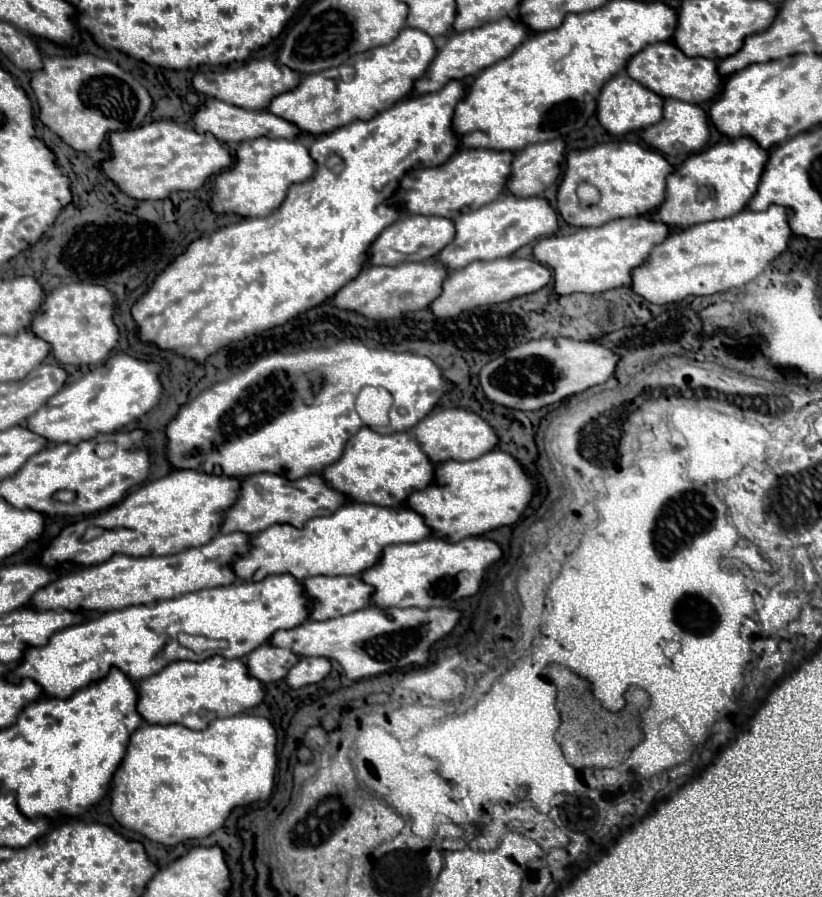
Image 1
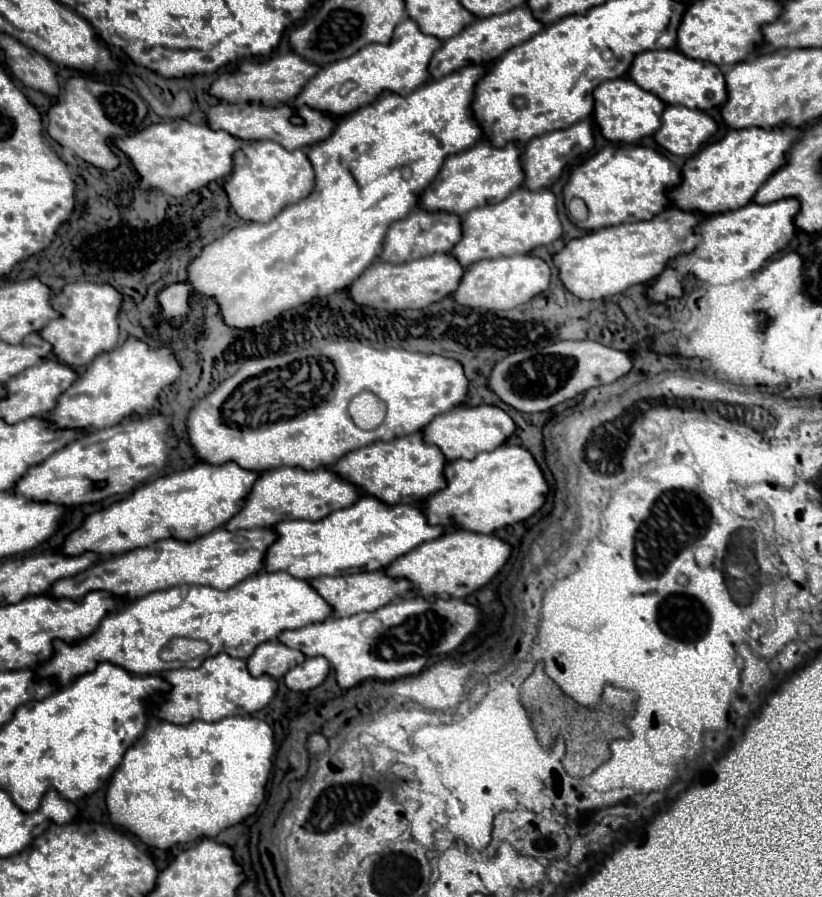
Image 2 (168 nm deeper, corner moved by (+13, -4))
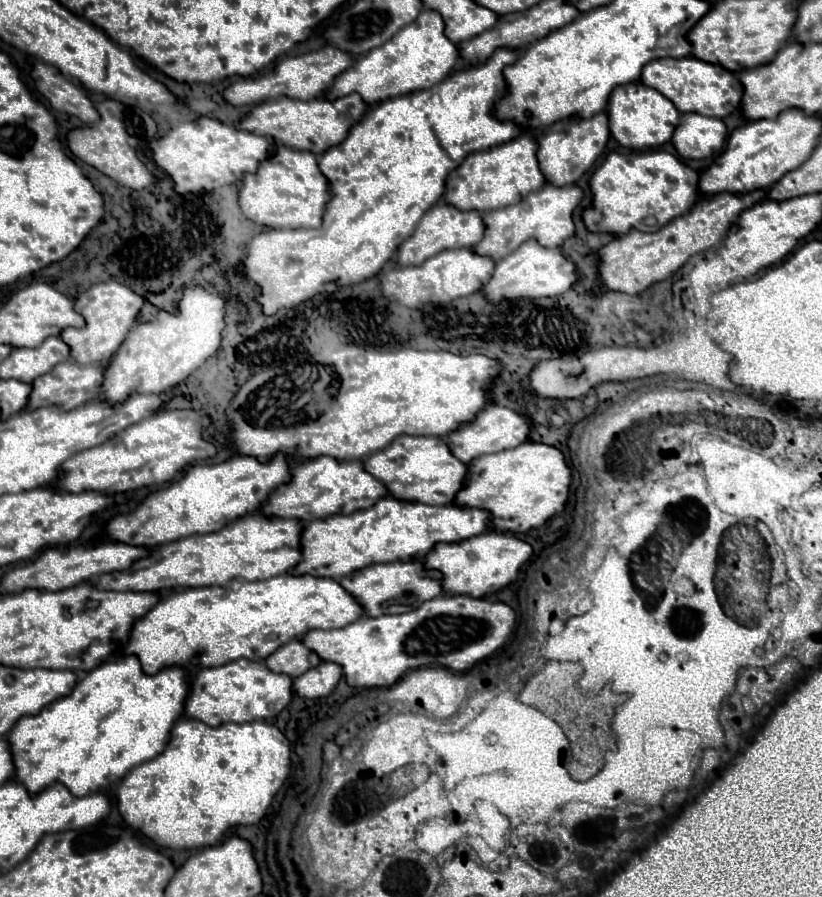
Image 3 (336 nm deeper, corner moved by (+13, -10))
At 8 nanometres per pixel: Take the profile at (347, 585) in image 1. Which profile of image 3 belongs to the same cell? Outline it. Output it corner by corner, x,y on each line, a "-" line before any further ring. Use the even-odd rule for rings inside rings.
420,561
374,563
350,573
348,577
342,577
340,583
362,603
366,615
370,617
408,613
418,609
424,601
430,601
442,593
442,573
436,569
426,569

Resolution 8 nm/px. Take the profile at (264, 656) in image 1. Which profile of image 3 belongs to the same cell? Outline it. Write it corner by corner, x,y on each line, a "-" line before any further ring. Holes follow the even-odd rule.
292,639
290,643
286,643
278,651
274,651
274,655
270,655
266,659
266,665
274,673
286,673
290,677
300,677
310,667
314,667
312,651
300,639

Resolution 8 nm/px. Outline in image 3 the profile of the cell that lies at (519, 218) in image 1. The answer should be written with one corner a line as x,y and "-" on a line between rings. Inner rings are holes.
548,183
546,187
532,191
516,205
484,213
486,235
482,243
476,245
476,251
482,251
482,255
494,255
494,259
500,261
532,237
546,243
546,247
560,247
568,237
574,235
574,209
580,205
582,197
584,191
578,185
556,187

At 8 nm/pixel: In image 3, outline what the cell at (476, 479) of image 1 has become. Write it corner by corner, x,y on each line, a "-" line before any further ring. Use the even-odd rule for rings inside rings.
526,441
516,449
474,459
468,465
468,477
464,489
456,495
456,503
488,509
492,513
492,525
496,531
524,533
544,525
552,515
566,509
570,481
572,471
566,465
560,449
546,443

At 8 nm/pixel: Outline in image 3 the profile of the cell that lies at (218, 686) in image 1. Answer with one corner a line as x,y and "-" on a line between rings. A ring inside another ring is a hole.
238,659
218,667
204,667
192,679
192,689
186,701
186,717
202,719
206,725
218,723
248,723
250,719
272,719
292,699
292,677
274,673
264,661

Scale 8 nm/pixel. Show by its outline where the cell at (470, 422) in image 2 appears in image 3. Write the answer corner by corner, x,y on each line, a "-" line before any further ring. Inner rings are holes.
488,405
474,421
470,421
466,427
460,427
458,431
450,433
446,437
446,441
450,443
454,455
458,455
458,459
462,459
462,463
470,463
472,459
486,455
486,453
498,453
498,451
506,451
506,449
514,449
520,443
524,443
530,435
532,429
532,419
516,413
508,407
500,407
500,405

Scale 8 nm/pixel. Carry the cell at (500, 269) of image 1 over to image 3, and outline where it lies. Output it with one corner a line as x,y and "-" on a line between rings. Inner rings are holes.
528,239
514,253
498,261
494,269
494,279
486,283
484,295
486,299
536,299
536,297
554,297
570,291
580,281
576,273
576,265
570,257
562,253
560,247
548,249
542,247
536,239

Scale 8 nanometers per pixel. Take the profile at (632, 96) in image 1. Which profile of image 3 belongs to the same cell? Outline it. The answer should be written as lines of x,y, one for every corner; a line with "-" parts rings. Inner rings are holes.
630,83
626,87
616,87
610,95
608,113
610,113
612,137
620,145
638,152
668,143
672,139
674,129
680,125
680,111
674,107
674,103
660,91
644,83

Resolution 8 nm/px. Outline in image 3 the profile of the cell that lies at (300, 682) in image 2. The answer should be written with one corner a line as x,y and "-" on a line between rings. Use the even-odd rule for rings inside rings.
322,661
318,667
312,667
304,675
294,679
294,689
300,697
318,699
332,693
336,683
342,677
342,667
338,663

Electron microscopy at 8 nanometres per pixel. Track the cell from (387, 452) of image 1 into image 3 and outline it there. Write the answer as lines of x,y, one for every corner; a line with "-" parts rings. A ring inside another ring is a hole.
410,437
394,439
390,447
366,459
366,469
378,477
396,499
410,499
428,505
450,505
462,489
468,467
454,457
450,445
442,437

